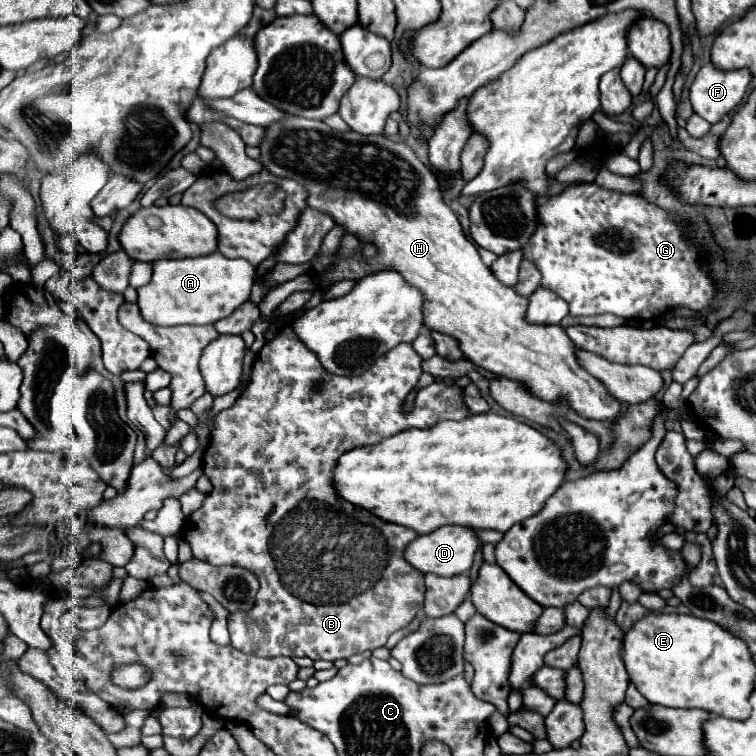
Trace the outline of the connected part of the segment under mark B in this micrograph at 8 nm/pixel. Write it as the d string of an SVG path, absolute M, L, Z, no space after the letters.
M287 322L277 330L275 338L261 348L261 352L259 352L259 356L253 364L253 374L251 374L251 380L249 380L245 392L237 398L237 402L231 408L221 410L213 418L215 424L213 424L213 430L211 430L211 442L205 448L205 454L203 454L203 472L209 476L209 480L213 484L213 492L205 498L203 506L199 510L195 510L185 520L185 536L183 538L189 542L195 558L199 558L203 562L209 562L211 566L239 566L239 568L245 568L251 574L255 574L259 584L261 584L261 588L257 592L257 606L253 610L229 614L229 634L231 634L231 646L233 648L237 648L245 654L255 654L255 656L291 656L291 658L293 656L307 656L311 660L349 658L351 654L359 654L359 652L365 652L365 650L375 650L375 648L385 646L387 638L393 632L405 628L419 614L419 610L423 606L423 594L425 594L423 574L403 558L405 556L403 552L405 552L407 544L411 544L417 538L417 532L407 528L407 526L401 526L401 524L385 522L379 516L375 516L373 512L369 512L365 508L359 508L351 502L345 502L335 492L333 472L335 472L337 460L345 452L345 448L351 450L351 448L357 448L357 446L371 446L379 438L387 438L391 434L399 434L399 432L409 430L409 428L431 428L431 426L435 426L437 422L443 422L443 420L463 420L463 418L471 416L471 410L465 404L463 388L459 388L455 384L445 384L445 382L431 384L427 388L419 388L413 414L403 416L403 400L411 390L415 390L415 386L419 382L419 376L423 372L421 362L423 362L423 358L413 350L413 346L407 344L407 342L401 342L395 348L391 348L387 354L377 358L367 372L357 374L357 376L337 376L337 374L327 372L321 366L317 354L313 354L307 346L303 346L299 336L295 334L291 324Z

